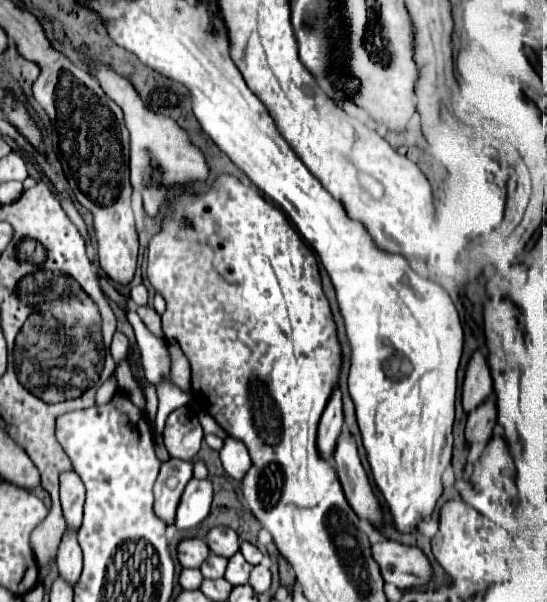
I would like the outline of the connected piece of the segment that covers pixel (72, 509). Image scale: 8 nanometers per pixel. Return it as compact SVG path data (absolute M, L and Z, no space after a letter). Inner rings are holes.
M75 471L61 473L61 505L65 511L67 527L81 527L85 487Z

